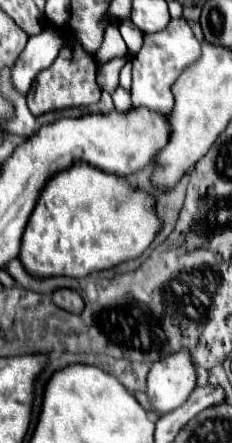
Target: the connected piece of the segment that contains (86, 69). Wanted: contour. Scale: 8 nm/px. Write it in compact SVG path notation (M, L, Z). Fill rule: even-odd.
M67 37L63 41L63 49L59 51L57 59L53 61L53 65L45 71L41 71L33 83L35 87L35 105L29 105L31 113L35 117L55 111L55 109L65 109L65 107L81 107L81 105L93 105L99 101L101 97L101 89L97 85L97 63L93 59L93 55L83 55L85 59L81 59L83 47L75 37Z

